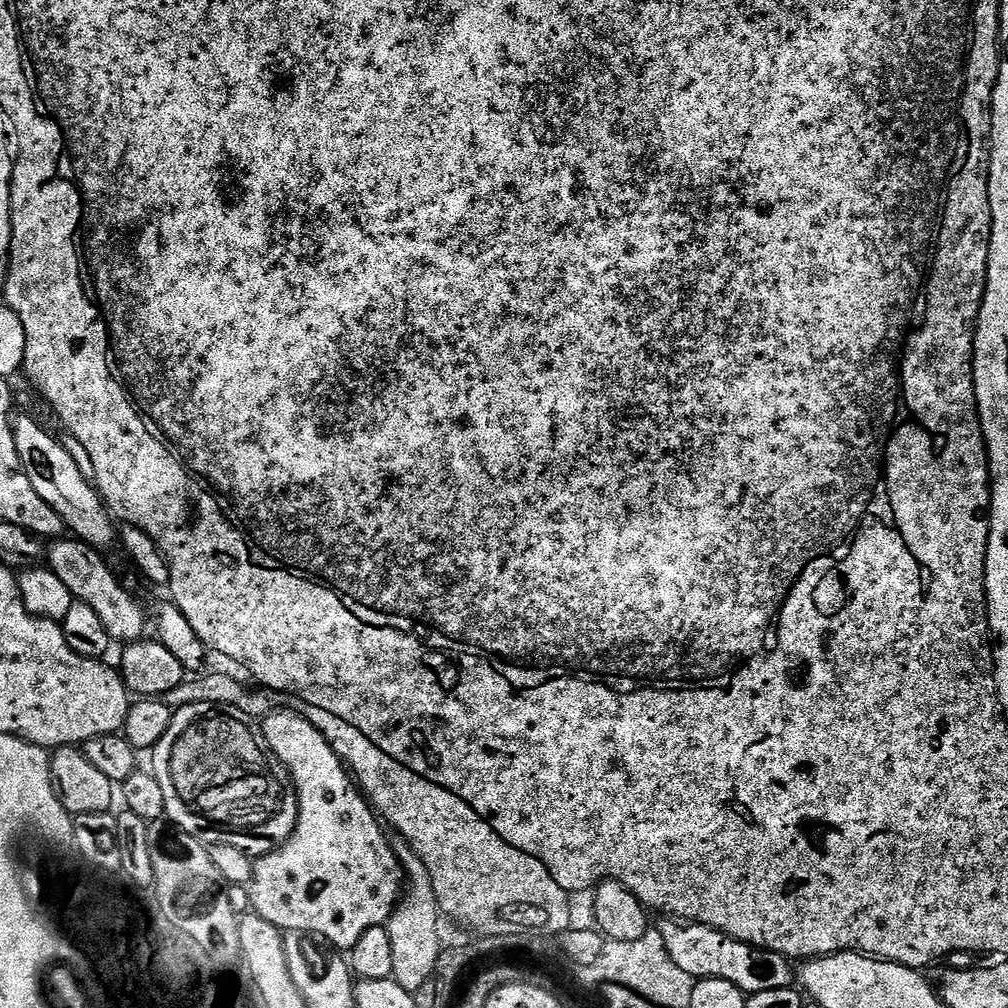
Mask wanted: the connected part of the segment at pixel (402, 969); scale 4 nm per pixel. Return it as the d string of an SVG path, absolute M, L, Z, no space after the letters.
M420 878L414 881L408 897L406 896L407 892L392 911L386 927L390 938L390 950L394 958L391 979L395 980L398 986L402 986L402 990L415 994L430 978L430 974L434 974L434 966L440 957L442 913L433 899L432 888L427 879Z

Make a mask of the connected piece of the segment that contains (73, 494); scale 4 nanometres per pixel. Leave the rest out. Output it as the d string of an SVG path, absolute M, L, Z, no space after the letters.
M17 415L12 421L12 433L18 446L18 458L34 490L38 490L40 497L63 518L67 531L97 550L104 550L107 544L116 544L117 525L99 491L90 483L86 472L84 477L83 470L76 465L75 458L32 416Z

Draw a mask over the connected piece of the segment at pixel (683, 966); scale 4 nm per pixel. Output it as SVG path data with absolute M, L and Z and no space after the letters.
M676 922L664 923L668 924L661 923L658 929L662 934L662 938L665 939L666 950L668 951L670 959L673 960L677 973L684 974L685 972L688 976L696 976L692 978L695 978L697 981L725 980L726 982L734 982L734 986L738 986L740 991L745 994L761 992L762 990L787 988L793 983L793 965L790 963L788 957L782 954L769 952L767 950L754 950L752 945L744 944L741 940L732 940L725 935L724 932L718 932L705 924L693 924L688 922L681 926Z

